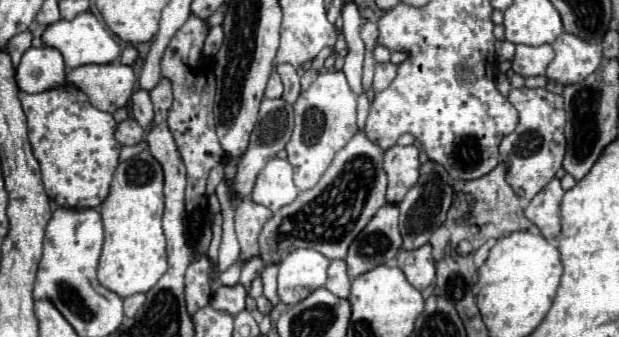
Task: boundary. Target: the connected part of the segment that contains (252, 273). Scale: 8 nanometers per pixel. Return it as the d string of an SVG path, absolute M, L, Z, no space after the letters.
M257 255L257 257L253 257L251 261L247 261L245 263L245 267L243 267L243 271L241 271L241 285L245 287L245 291L249 293L249 287L251 287L251 283L253 283L253 279L259 275L259 271L263 269L263 259Z

